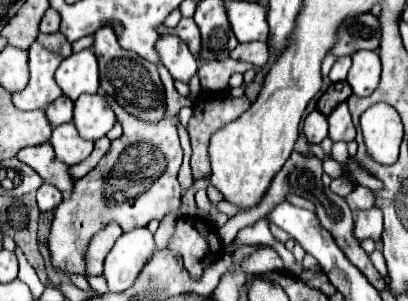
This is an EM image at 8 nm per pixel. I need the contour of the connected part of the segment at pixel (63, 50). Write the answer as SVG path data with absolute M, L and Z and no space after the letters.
M55 32L55 34L39 34L37 42L43 44L43 48L47 48L51 52L57 52L63 58L71 56L71 44L67 42L67 38L61 32Z

